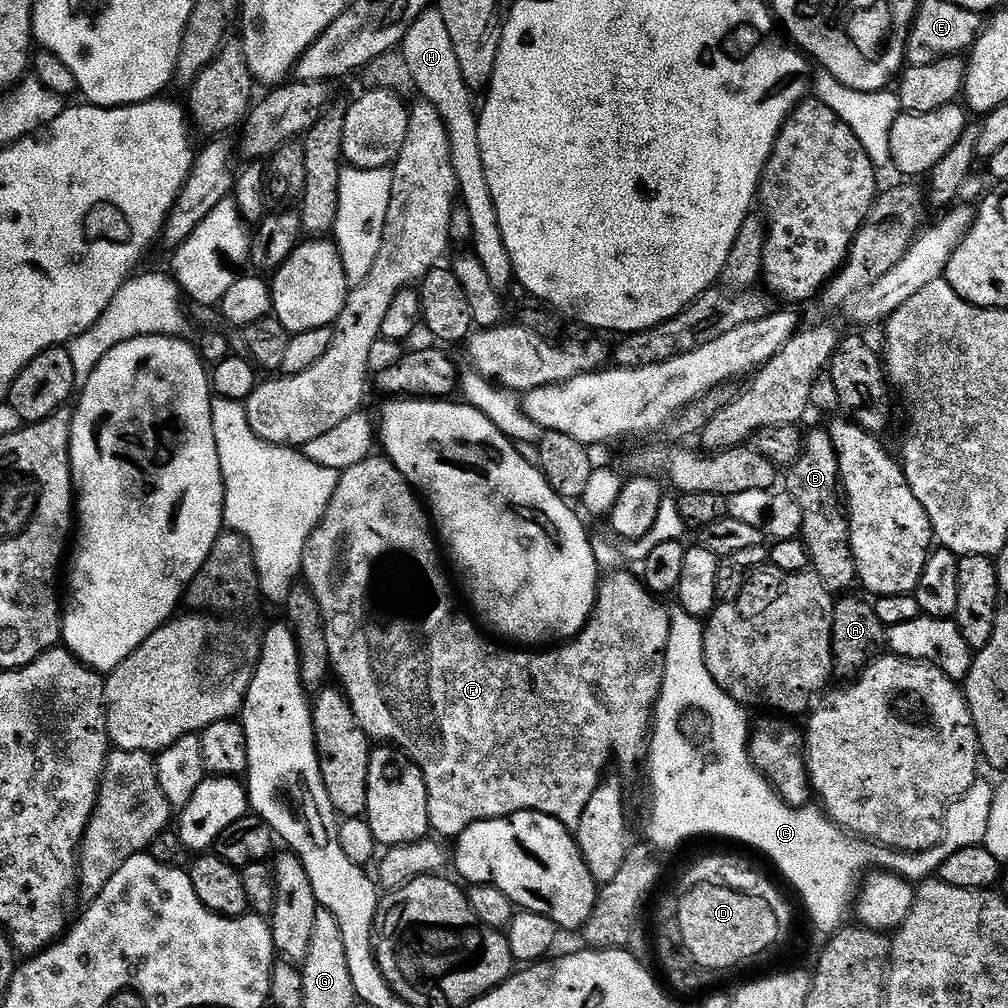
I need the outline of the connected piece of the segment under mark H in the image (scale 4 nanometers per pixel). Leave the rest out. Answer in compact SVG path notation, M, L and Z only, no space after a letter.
M434 6L426 7L406 30L400 39L398 51L404 55L414 77L414 86L427 103L438 110L442 122L446 126L446 134L450 142L450 162L454 166L459 203L464 204L470 214L473 236L470 241L471 251L475 252L478 262L486 270L490 282L497 286L512 284L514 277L510 258L506 254L506 246L502 246L502 234L498 230L498 216L494 210L494 200L490 198L490 186L486 186L486 170L482 170L482 154L478 146L477 109L472 108L473 93L462 78L462 70L458 70L458 58L454 58L454 46L450 42L450 33L446 31L446 22L442 22L442 14Z

